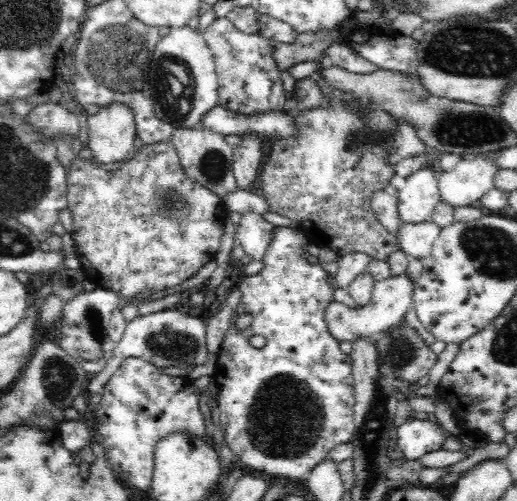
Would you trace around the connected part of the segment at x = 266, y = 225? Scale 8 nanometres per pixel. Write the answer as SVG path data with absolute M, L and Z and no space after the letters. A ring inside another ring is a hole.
M245 211L240 214L240 218L241 220L238 221L236 228L236 243L240 243L246 255L250 255L254 261L261 261L265 257L276 227L270 224L260 213Z

